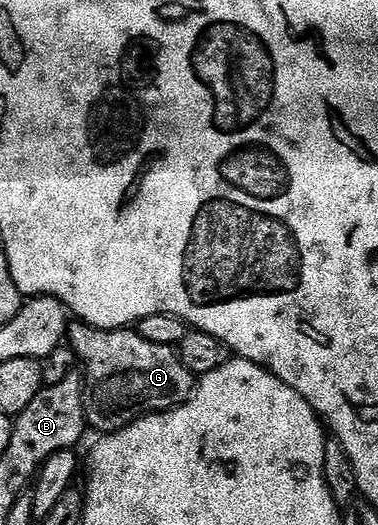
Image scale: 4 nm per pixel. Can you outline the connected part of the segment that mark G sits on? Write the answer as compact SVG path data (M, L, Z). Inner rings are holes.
M77 320L68 327L67 342L83 367L86 423L102 435L114 434L146 414L182 406L193 397L195 375L183 364L180 353L172 346L143 340L136 329L99 330Z

